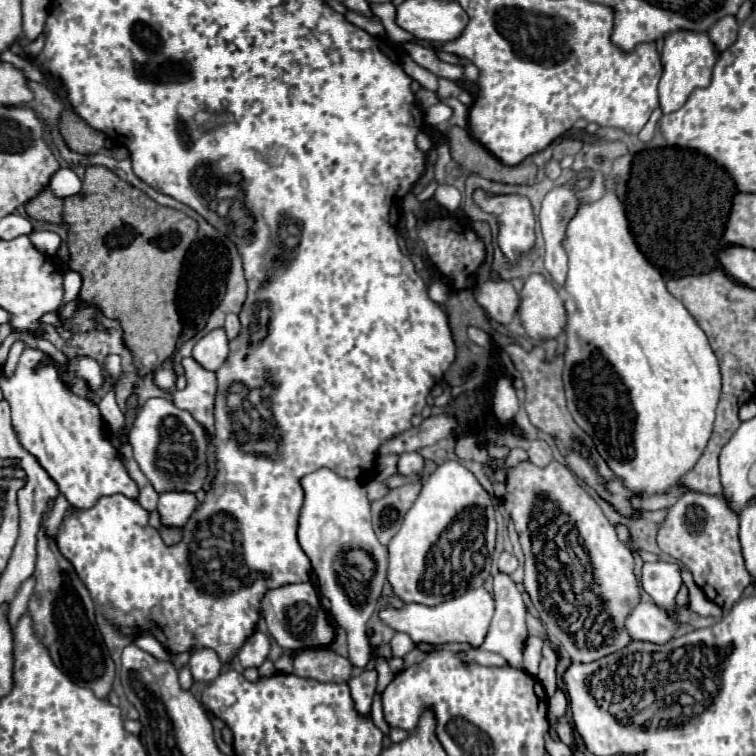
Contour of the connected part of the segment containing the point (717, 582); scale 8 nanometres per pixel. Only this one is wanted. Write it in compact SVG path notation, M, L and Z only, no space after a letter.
M688 490L674 506L670 506L658 532L658 546L664 554L686 566L706 598L724 610L732 608L752 584L740 552L738 516L728 508L722 496Z

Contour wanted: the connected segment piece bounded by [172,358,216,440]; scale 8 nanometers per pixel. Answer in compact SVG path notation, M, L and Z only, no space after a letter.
M194 358L182 360L188 386L174 392L174 404L180 410L188 410L214 440L214 396L216 396L216 374L204 370Z

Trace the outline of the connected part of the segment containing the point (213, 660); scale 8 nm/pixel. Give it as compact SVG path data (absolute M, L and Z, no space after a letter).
M198 648L198 650L192 650L190 654L190 670L194 680L210 682L222 672L222 662L214 650Z

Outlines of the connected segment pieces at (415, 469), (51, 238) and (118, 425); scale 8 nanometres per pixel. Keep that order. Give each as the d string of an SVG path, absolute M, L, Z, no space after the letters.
M408 452L408 454L400 454L396 470L400 476L412 476L418 474L424 466L424 458L418 452Z
M32 231L29 235L32 243L47 256L52 256L61 245L61 237L53 231Z
M114 389L106 392L106 396L98 400L98 408L100 408L100 414L102 414L106 426L112 432L118 432L118 430L124 428L124 414L122 414L122 410L116 404Z

